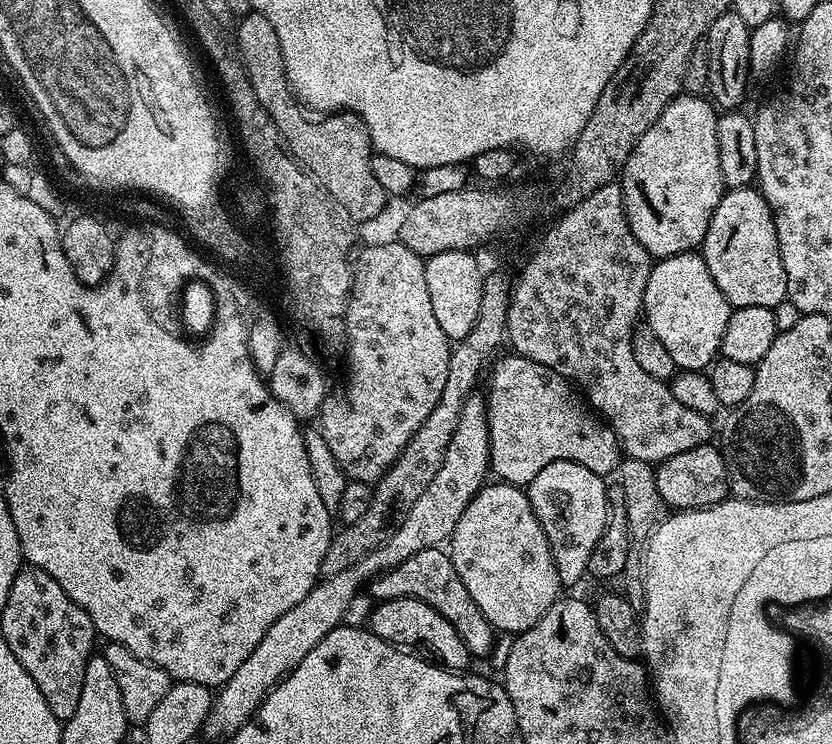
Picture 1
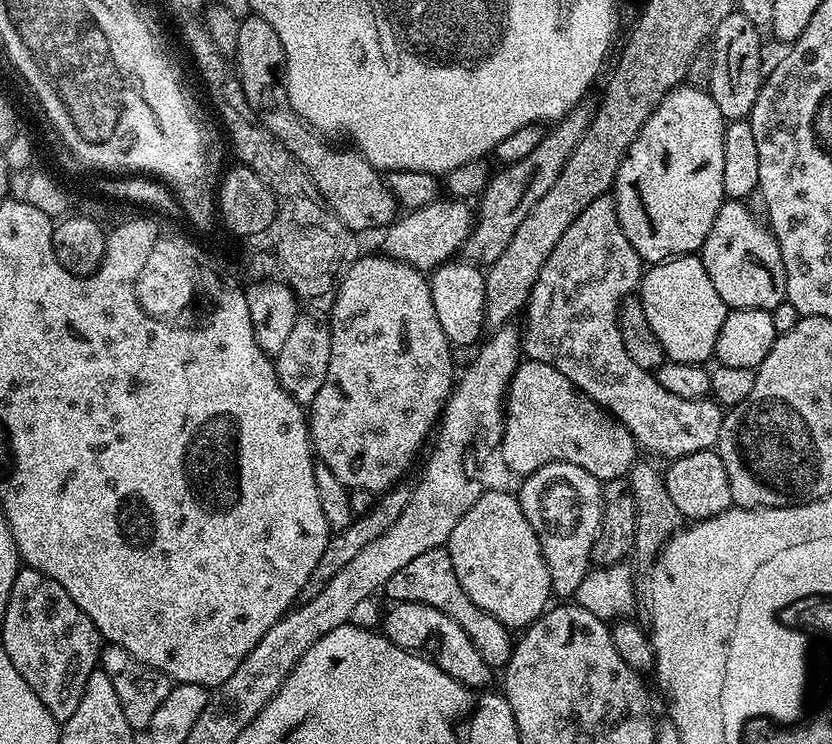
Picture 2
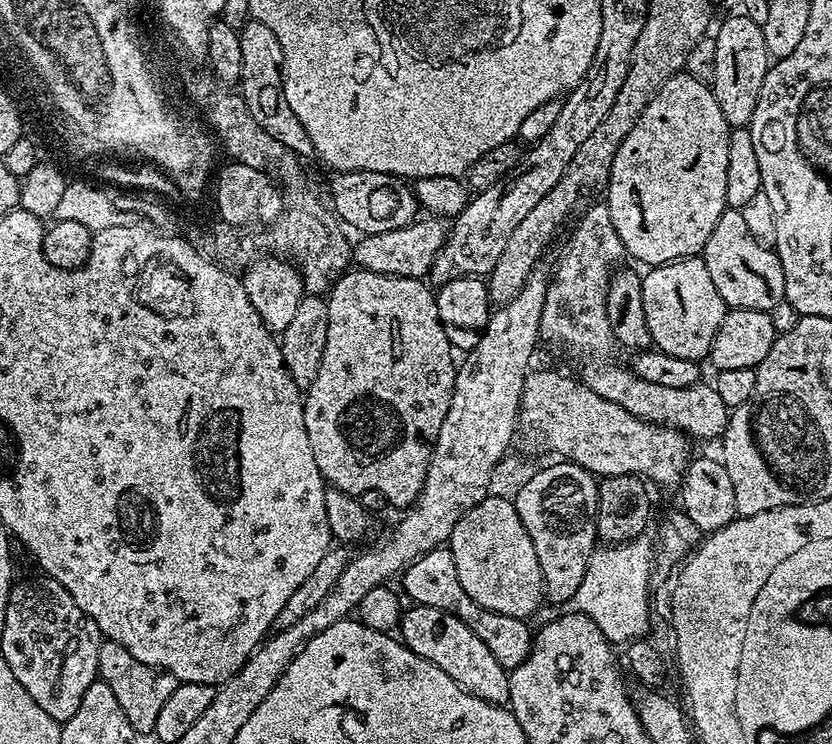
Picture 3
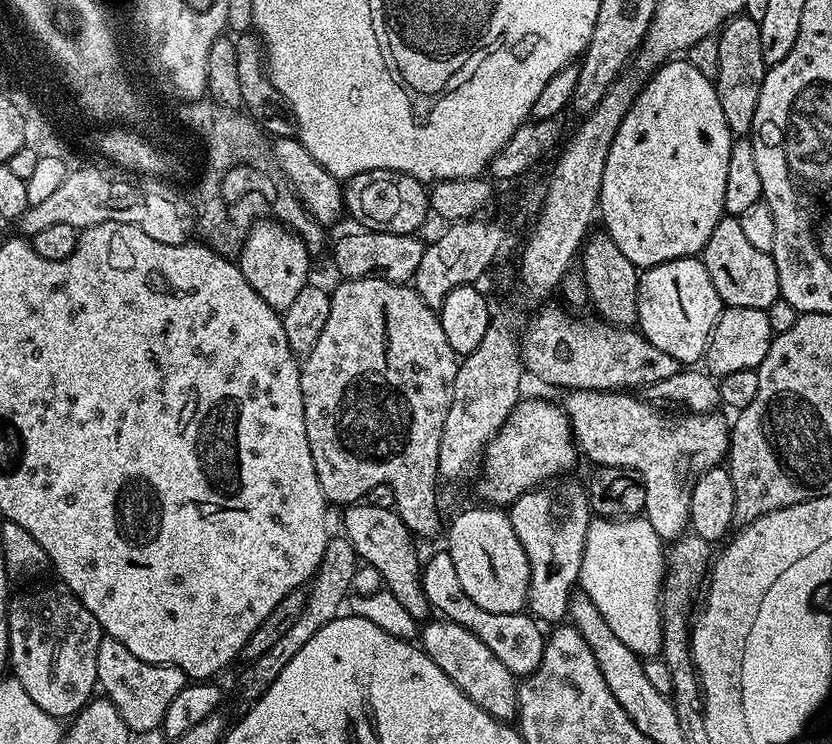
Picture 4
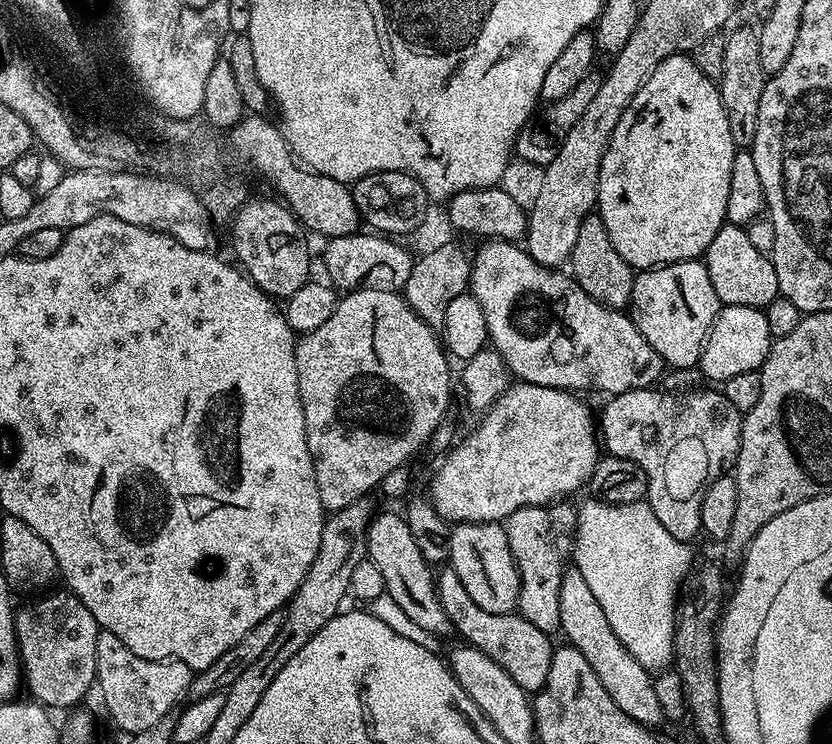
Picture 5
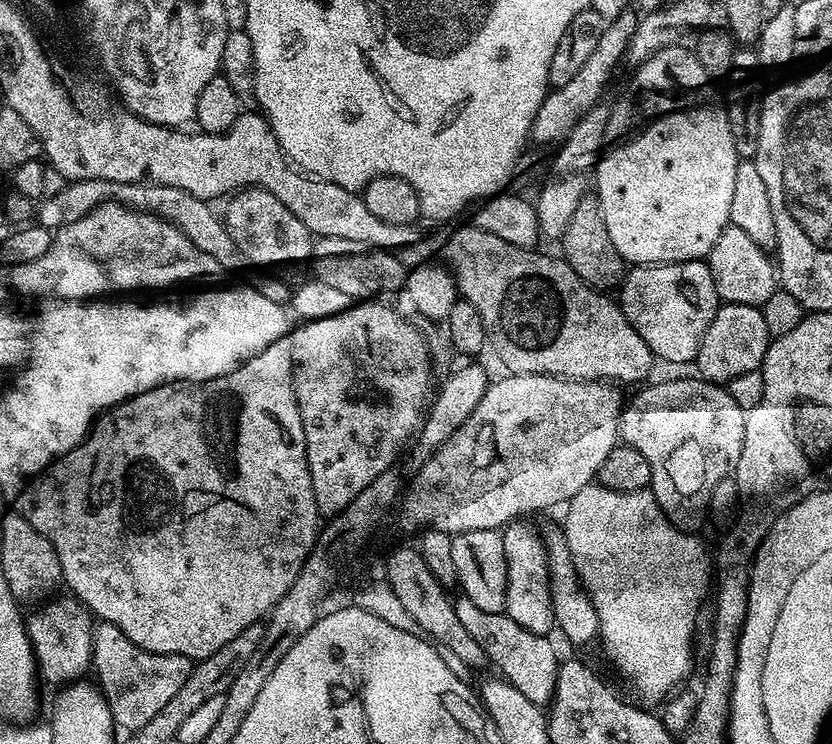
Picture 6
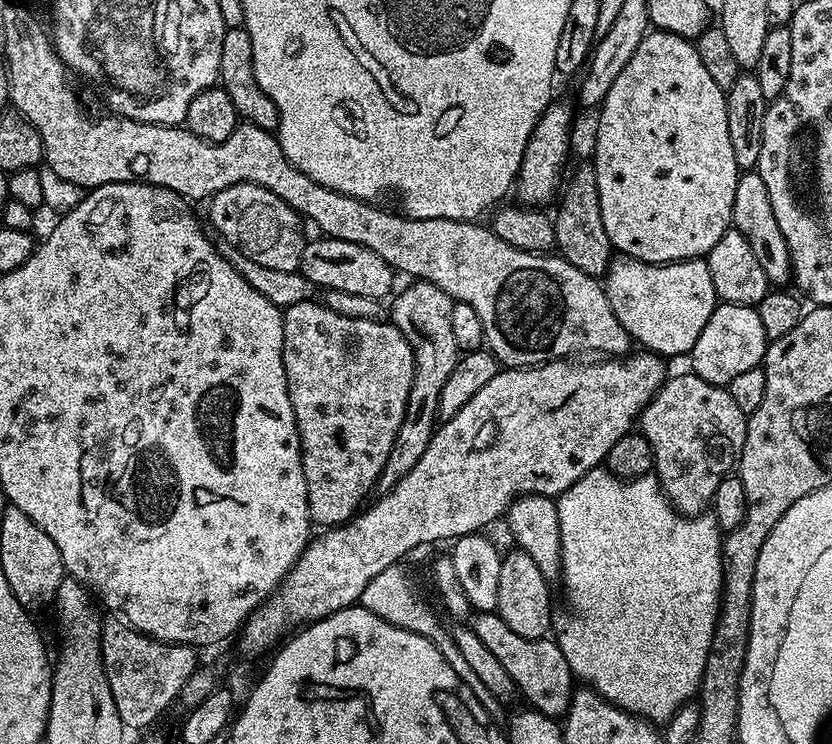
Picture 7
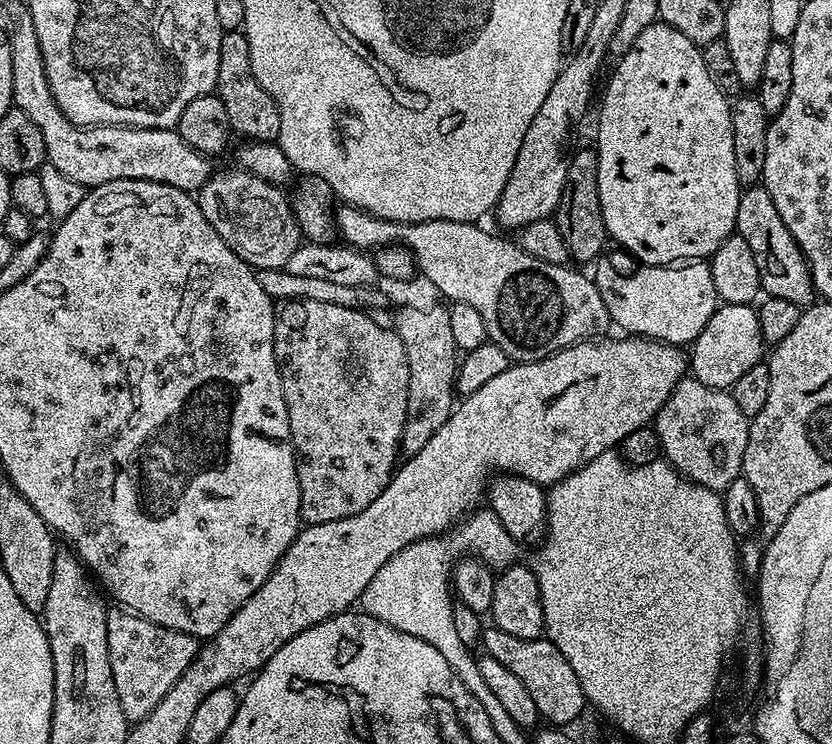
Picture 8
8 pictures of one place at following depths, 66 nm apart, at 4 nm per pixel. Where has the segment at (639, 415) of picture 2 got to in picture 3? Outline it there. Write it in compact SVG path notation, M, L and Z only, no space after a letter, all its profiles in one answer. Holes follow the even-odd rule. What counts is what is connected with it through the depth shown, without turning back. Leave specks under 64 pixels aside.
M607 203L590 204L583 209L584 217L577 222L572 241L565 246L556 269L551 269L546 302L542 306L540 340L566 352L580 367L578 379L590 386L594 394L602 394L602 398L630 410L630 414L689 433L697 432L708 440L723 437L730 409L711 383L701 382L674 390L646 382L646 378L638 378L631 367L624 365L623 368L616 361L618 348L612 338L610 318L606 318L606 290L614 269L621 263L620 259L625 259L626 253L618 230L614 230L614 222L610 222Z

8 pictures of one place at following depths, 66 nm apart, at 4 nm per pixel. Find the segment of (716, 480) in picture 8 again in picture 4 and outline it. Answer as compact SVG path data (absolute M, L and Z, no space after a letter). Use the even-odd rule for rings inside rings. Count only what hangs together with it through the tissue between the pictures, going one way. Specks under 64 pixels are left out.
M577 388L571 389L567 393L568 396L562 400L562 407L568 416L568 420L572 423L572 434L576 437L576 447L581 453L584 452L593 460L593 465L605 468L606 466L626 466L630 470L638 470L638 474L642 474L644 485L646 486L646 506L644 512L646 519L654 526L654 530L660 536L661 540L671 542L678 537L685 535L689 531L690 525L688 519L690 518L690 494L694 490L694 482L705 472L711 468L717 467L728 455L728 445L730 443L730 424L729 421L724 421L719 411L713 410L710 412L689 412L685 411L684 416L671 416L668 412L659 412L655 403L649 402L647 399L639 400L639 395L629 394L624 390L617 390L614 392L595 392L594 390L578 390Z

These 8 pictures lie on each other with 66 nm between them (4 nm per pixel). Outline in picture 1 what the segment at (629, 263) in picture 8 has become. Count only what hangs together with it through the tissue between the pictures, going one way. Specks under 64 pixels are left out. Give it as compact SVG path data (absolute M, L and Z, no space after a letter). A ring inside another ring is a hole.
M695 251L683 252L677 256L657 259L653 263L650 282L646 282L642 316L648 329L658 338L658 342L666 346L670 358L674 358L677 369L699 372L707 369L720 356L722 334L726 334L726 324L730 322L732 310L733 307L722 294L722 290L718 290L718 282L710 278L710 270L706 270L703 255Z

